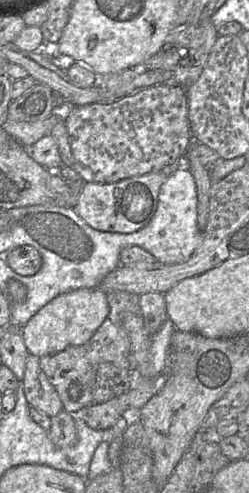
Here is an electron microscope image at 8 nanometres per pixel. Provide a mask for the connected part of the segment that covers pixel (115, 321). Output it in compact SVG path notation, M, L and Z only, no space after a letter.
M112 291L107 293L107 302L109 313L89 341L40 358L40 367L58 393L63 409L71 414L80 414L92 404L92 389L97 368L101 363L108 362L118 368L130 370L130 341L121 314L123 312L142 314L139 296L125 291Z

